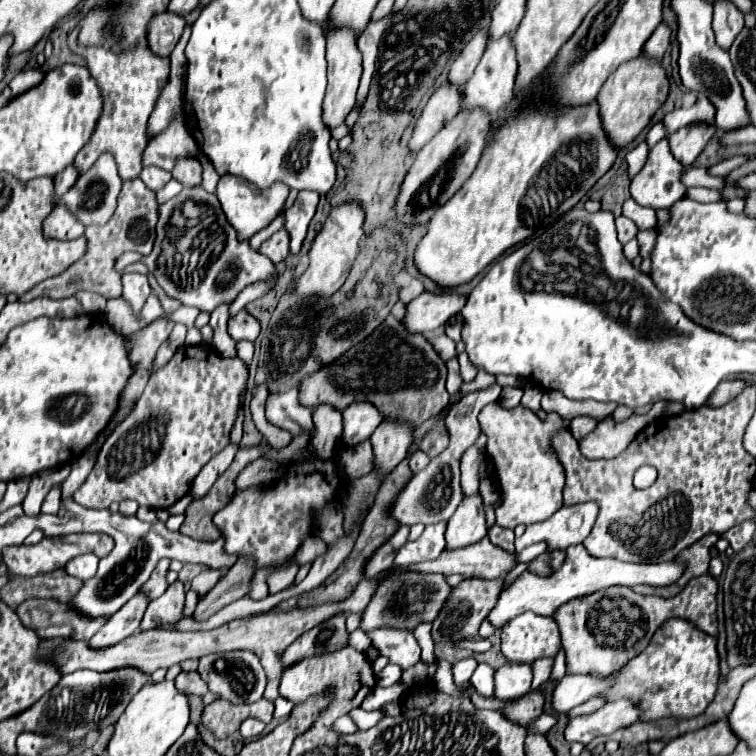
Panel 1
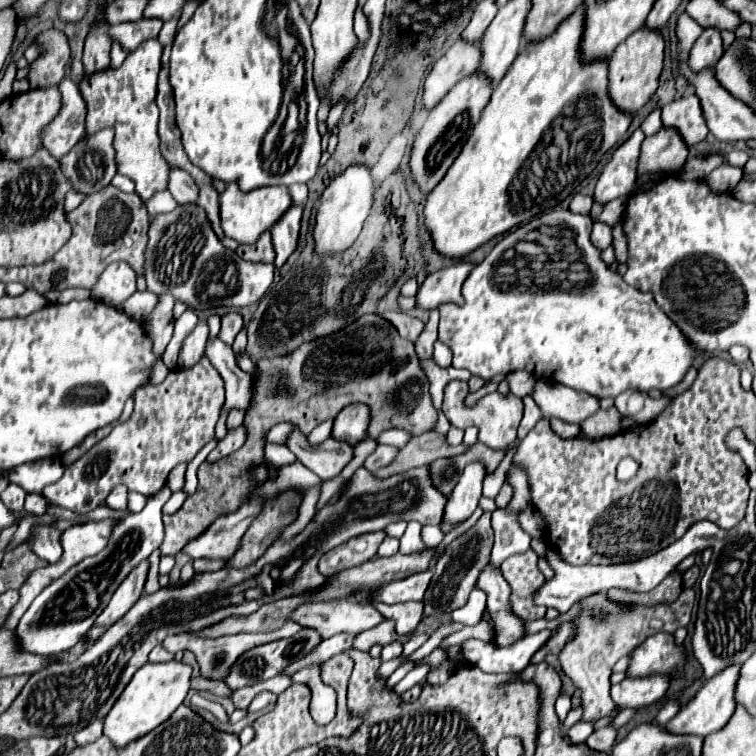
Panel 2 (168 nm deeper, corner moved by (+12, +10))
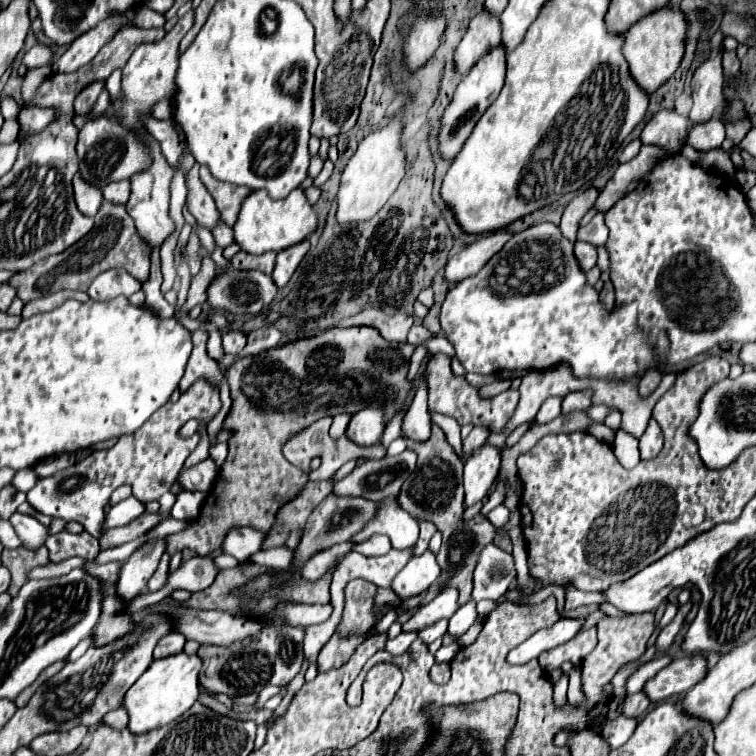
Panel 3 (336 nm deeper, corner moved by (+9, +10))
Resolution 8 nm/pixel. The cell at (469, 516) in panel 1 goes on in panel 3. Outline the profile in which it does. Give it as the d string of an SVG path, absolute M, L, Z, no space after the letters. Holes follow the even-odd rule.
M481 446L477 448L469 460L465 462L465 508L477 504L483 500L483 496L489 492L493 486L497 472L499 472L501 456L499 448L493 446Z

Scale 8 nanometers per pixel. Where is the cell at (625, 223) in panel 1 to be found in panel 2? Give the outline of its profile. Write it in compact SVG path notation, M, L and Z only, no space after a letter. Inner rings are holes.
M594 224L590 236L592 236L590 240L592 240L592 244L596 248L606 250L610 246L610 242L612 242L612 228L608 228L606 224Z

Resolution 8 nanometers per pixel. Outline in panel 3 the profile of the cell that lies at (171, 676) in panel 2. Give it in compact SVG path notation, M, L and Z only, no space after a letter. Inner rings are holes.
M185 652L161 660L153 660L151 668L147 668L147 672L143 672L143 676L125 694L123 708L127 708L129 714L127 728L133 734L145 734L149 730L173 722L177 716L187 712L199 696L199 688L197 688L199 668L201 668L201 658L187 656Z

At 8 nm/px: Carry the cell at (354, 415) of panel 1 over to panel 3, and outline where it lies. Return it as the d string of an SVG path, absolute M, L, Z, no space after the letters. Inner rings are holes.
M363 408L357 414L351 416L351 422L347 424L347 438L359 446L371 446L381 440L385 422L381 408Z

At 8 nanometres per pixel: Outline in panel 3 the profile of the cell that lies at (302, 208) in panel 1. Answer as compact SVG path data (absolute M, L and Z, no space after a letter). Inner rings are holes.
M303 240L303 244L293 244L291 248L285 248L283 252L277 254L277 264L273 270L273 280L275 284L281 288L289 282L291 274L295 272L295 268L299 266L299 262L303 260L303 256L309 250L309 240Z

